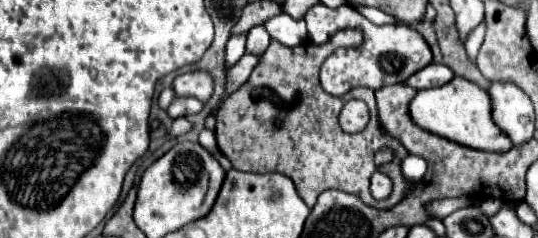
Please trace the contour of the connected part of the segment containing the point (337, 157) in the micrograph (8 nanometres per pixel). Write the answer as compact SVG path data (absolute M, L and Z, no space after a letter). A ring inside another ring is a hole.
M343 29L331 41L323 45L313 45L303 41L303 45L287 47L279 41L271 40L263 61L259 61L237 95L231 95L221 111L217 111L217 145L219 151L231 161L231 165L239 171L249 173L283 173L297 185L299 197L313 207L317 197L325 189L341 189L347 193L357 195L363 203L375 209L389 209L397 205L409 189L409 181L401 175L401 159L407 155L405 147L399 145L393 137L383 135L377 113L375 113L375 97L371 89L355 89L343 97L333 97L323 91L319 81L321 63L333 53L337 47L353 47L361 45L361 31ZM253 89L269 89L279 95L281 105L269 99L255 99L251 95ZM349 99L363 99L371 111L371 119L361 133L349 135L343 133L337 115L345 101ZM381 149L393 149L393 161L381 165L381 171L391 177L393 193L377 201L369 193L369 177L379 169L375 163L375 153Z

